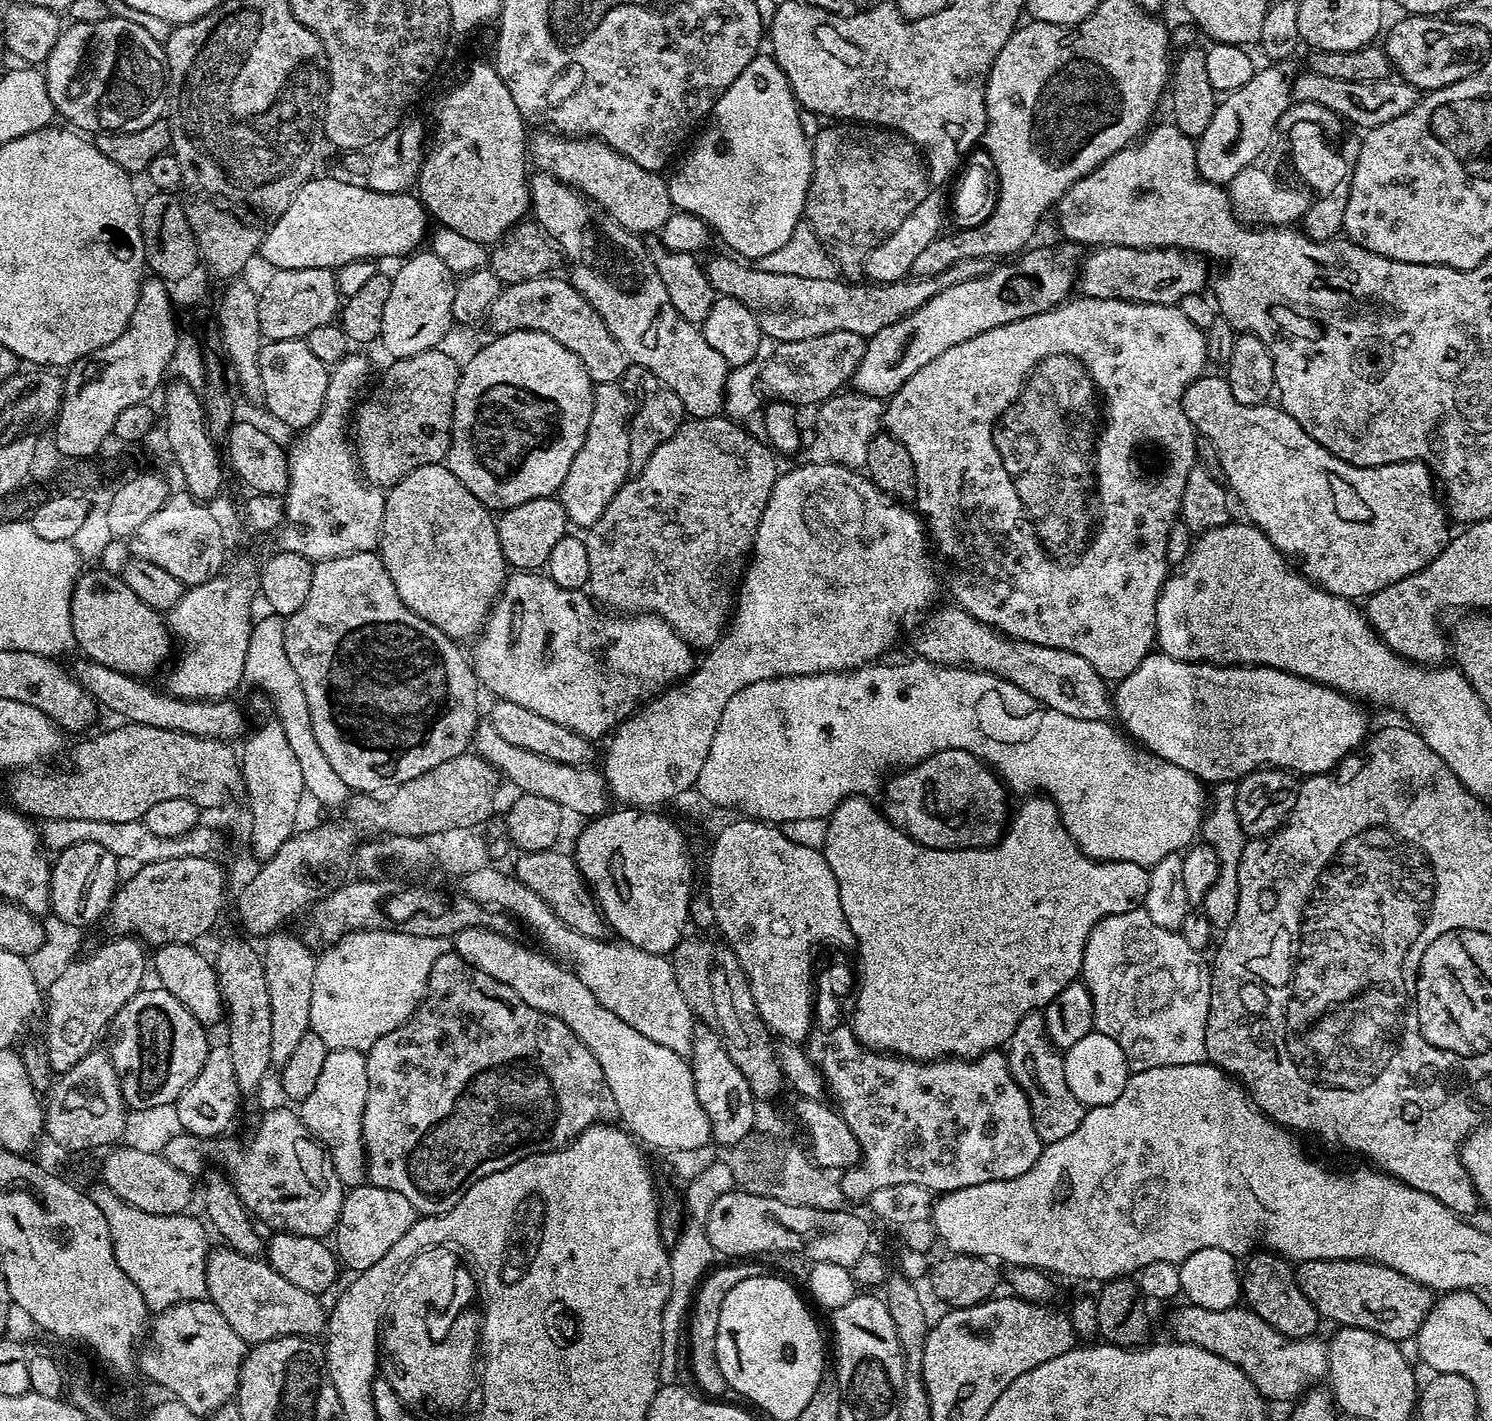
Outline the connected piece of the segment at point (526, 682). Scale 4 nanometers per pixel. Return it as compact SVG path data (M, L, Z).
M520 570L509 575L500 589L500 596L493 604L484 627L480 629L470 648L472 669L476 678L485 689L493 692L496 700L514 702L517 706L526 706L526 710L534 710L534 714L542 714L542 718L550 718L550 722L558 722L558 726L566 726L566 730L574 730L574 734L582 734L587 740L599 741L599 736L607 737L609 733L620 727L623 720L628 719L633 712L657 697L666 689L681 680L687 680L692 675L698 660L694 655L692 645L687 644L678 633L672 629L661 616L655 614L609 614L603 607L597 606L587 591L574 588L560 588L547 574L536 570Z

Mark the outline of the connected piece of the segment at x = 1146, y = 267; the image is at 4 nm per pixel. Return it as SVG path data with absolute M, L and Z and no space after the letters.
M1105 244L1096 246L1091 249L1092 252L1083 257L1082 263L1078 269L1078 288L1081 293L1090 298L1114 298L1115 300L1125 300L1126 302L1134 302L1135 304L1174 304L1179 305L1182 298L1187 296L1201 295L1205 290L1204 287L1209 287L1210 276L1208 280L1209 261L1205 257L1195 252L1185 252L1182 248L1131 248L1130 246L1114 246L1113 244Z

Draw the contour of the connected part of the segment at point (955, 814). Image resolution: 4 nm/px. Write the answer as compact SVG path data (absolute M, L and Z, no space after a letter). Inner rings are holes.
M942 750L893 776L884 788L882 811L922 846L989 848L999 842L1010 823L1009 793L1004 781L966 750Z

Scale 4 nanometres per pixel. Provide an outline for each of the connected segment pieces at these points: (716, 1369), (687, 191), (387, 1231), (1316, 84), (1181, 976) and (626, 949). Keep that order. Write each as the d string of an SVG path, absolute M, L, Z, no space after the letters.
M728 1262L725 1268L716 1266L700 1281L692 1306L686 1317L686 1364L692 1367L692 1376L696 1379L695 1387L705 1397L720 1398L723 1392L729 1391L726 1378L722 1378L722 1366L718 1366L718 1317L722 1302L738 1282L746 1278L758 1278L765 1275L766 1268L760 1262Z
M758 54L751 60L750 65L746 66L742 73L738 74L738 78L730 84L730 86L718 96L712 105L712 110L708 115L706 125L698 140L695 142L690 154L685 158L682 166L673 176L669 177L668 189L670 190L670 198L675 209L681 212L692 213L696 217L702 218L703 221L722 238L723 242L729 247L735 255L746 260L759 260L766 254L772 254L775 250L783 245L794 232L794 226L801 223L805 199L808 197L809 182L812 181L813 162L812 148L808 137L805 134L799 105L796 97L789 86L789 80L785 76L785 72L778 66L775 59L770 54Z
M367 1182L359 1184L357 1188L347 1189L334 1229L334 1251L339 1263L343 1267L345 1264L352 1274L374 1266L374 1262L380 1261L405 1236L406 1230L414 1226L417 1219L416 1208L410 1206L410 1201L395 1190L386 1190Z
M1304 70L1300 77L1292 80L1292 99L1297 104L1317 104L1330 110L1341 121L1357 124L1360 130L1377 128L1382 122L1391 122L1394 118L1402 118L1406 110L1414 110L1422 92L1410 82L1399 78L1379 80L1373 84L1362 82L1341 82L1338 78L1322 78L1322 74L1314 74Z
M1143 907L1135 908L1129 912L1114 912L1106 918L1102 918L1098 922L1098 926L1094 926L1094 930L1086 942L1086 950L1084 951L1082 966L1080 967L1082 982L1088 987L1090 994L1094 998L1095 1031L1114 1038L1115 1042L1118 1042L1118 1045L1125 1051L1129 1065L1135 1066L1137 1069L1205 1063L1208 1060L1208 1051L1206 1050L1206 1018L1210 1010L1212 973L1209 961L1207 959L1204 961L1204 958L1201 952L1194 950L1194 946L1187 944L1186 938L1182 938L1179 930L1171 932L1162 926L1158 926L1158 922L1152 921L1150 914L1146 914Z
M489 864L461 877L461 891L481 904L500 909L519 921L525 920L538 932L550 948L549 951L557 957L562 956L560 958L570 964L576 977L594 994L598 1002L602 1002L606 1010L617 1014L628 1026L675 1053L683 1056L691 1053L696 1019L682 995L677 975L667 957L638 950L621 940L608 942L606 938L579 934L572 927L566 926L559 913L515 875L498 869Z

